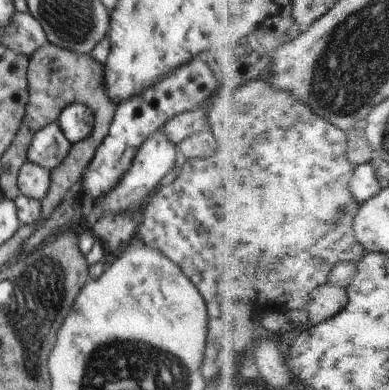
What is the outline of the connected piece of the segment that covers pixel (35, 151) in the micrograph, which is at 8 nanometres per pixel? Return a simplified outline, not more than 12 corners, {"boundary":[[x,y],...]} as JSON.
{"boundary":[[58,122],[34,135],[27,160],[52,171],[71,145]]}

